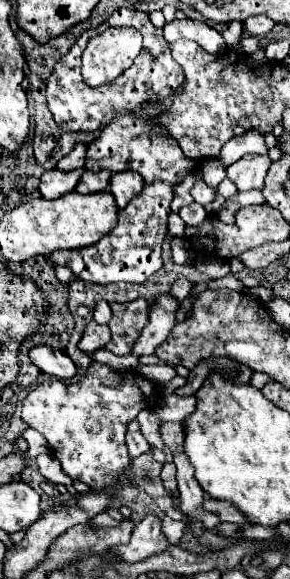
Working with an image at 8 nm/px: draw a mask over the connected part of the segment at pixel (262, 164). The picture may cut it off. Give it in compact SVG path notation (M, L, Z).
M246 154L234 166L226 168L226 172L238 190L262 190L270 162L268 154Z

